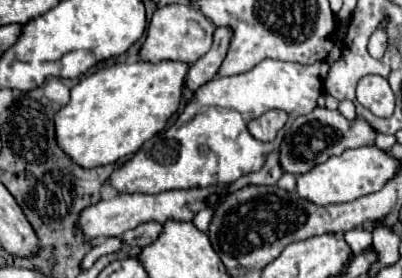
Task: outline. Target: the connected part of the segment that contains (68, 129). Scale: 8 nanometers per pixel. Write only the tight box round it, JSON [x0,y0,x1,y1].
[55,61,189,169]

